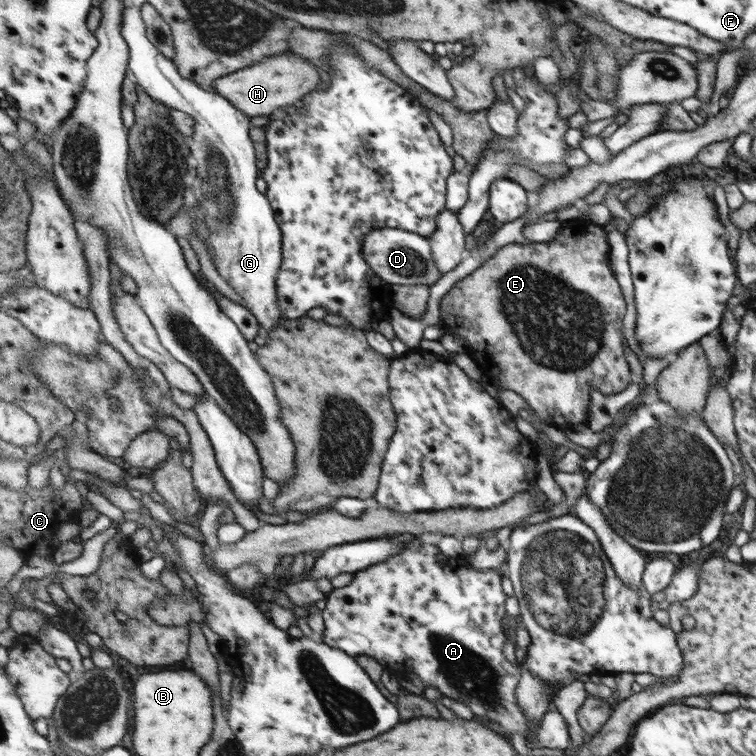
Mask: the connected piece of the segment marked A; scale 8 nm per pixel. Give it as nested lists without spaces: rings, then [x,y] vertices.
[[[417,539],[403,552],[357,571],[350,585],[334,589],[327,596],[322,612],[326,627],[319,640],[350,657],[368,656],[387,671],[396,668],[396,672],[414,672],[425,687],[436,688],[442,696],[462,702],[478,718],[500,724],[500,732],[504,732],[504,736],[522,734],[527,740],[530,736],[528,719],[516,698],[520,670],[506,659],[503,652],[506,636],[502,618],[507,596],[502,589],[501,578],[508,570],[506,560],[502,561],[500,573],[470,570],[470,580],[460,580],[458,572],[462,570],[463,566],[448,566],[448,558],[437,546],[423,544]]]

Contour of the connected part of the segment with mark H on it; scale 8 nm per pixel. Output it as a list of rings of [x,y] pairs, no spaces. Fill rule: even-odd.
[[[286,53],[265,58],[252,67],[218,80],[215,83],[216,91],[249,117],[269,115],[283,107],[292,108],[303,102],[304,98],[310,96],[322,84],[318,70],[313,66],[315,64],[305,59],[307,58]]]

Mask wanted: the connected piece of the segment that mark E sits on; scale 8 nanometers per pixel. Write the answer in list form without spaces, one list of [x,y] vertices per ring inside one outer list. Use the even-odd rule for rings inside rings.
[[[578,218],[578,222],[562,223],[556,234],[550,238],[550,242],[532,243],[529,241],[528,244],[506,244],[506,246],[502,246],[502,248],[499,248],[496,251],[496,254],[493,254],[488,260],[486,260],[486,262],[483,262],[476,270],[474,270],[474,272],[472,272],[472,274],[456,281],[454,286],[452,286],[452,289],[442,297],[442,301],[440,301],[439,305],[439,325],[442,327],[444,332],[447,334],[458,334],[458,336],[462,336],[462,342],[466,344],[467,354],[479,364],[481,372],[488,378],[496,380],[500,389],[512,389],[516,391],[518,396],[522,396],[522,398],[524,398],[524,402],[530,406],[530,410],[532,410],[532,414],[536,416],[536,420],[538,422],[547,423],[550,418],[554,418],[554,416],[558,414],[558,416],[566,418],[566,422],[570,422],[570,424],[580,424],[580,422],[584,422],[584,420],[586,420],[586,416],[588,416],[588,412],[590,412],[590,391],[592,391],[592,387],[596,387],[596,389],[604,395],[610,395],[618,394],[618,392],[626,390],[626,388],[634,382],[634,380],[630,378],[630,366],[628,366],[628,362],[626,362],[626,354],[624,354],[624,338],[622,338],[622,328],[620,328],[620,326],[622,326],[622,318],[625,318],[624,312],[626,312],[626,302],[624,302],[624,295],[622,294],[619,282],[616,280],[614,274],[612,274],[612,268],[610,268],[610,258],[608,258],[610,246],[608,246],[608,242],[606,242],[606,232],[602,230],[602,226],[598,226],[598,238],[596,238],[594,230],[592,230],[592,236],[590,236],[590,228],[586,228],[586,226],[588,226],[588,222],[584,222],[584,218],[582,218],[582,224],[580,224],[580,218]]]

